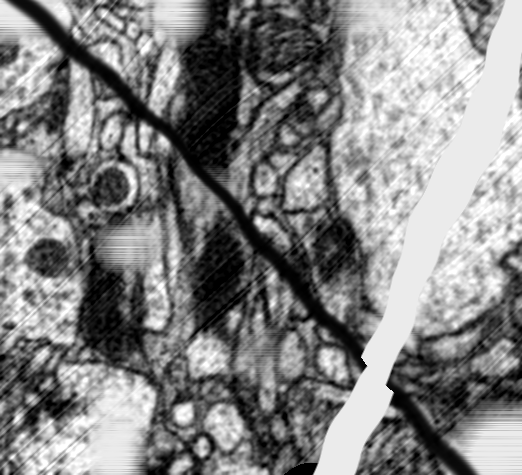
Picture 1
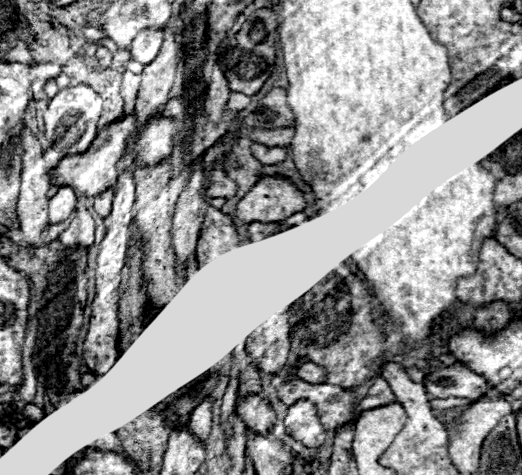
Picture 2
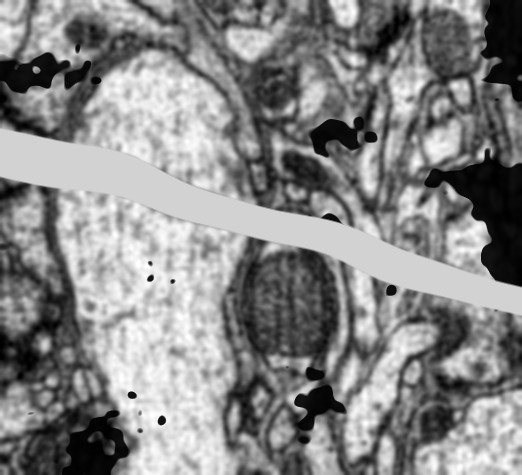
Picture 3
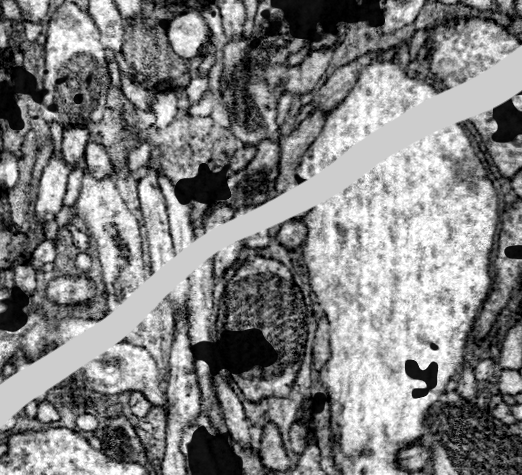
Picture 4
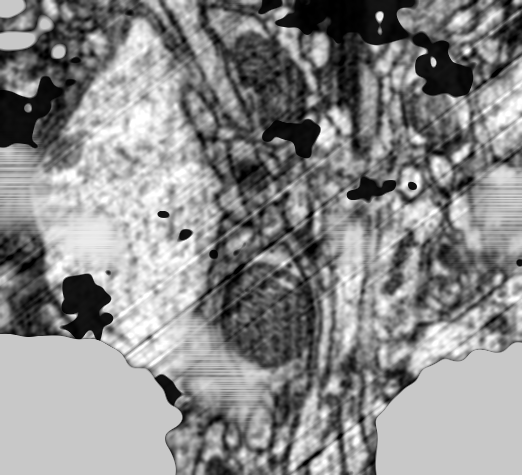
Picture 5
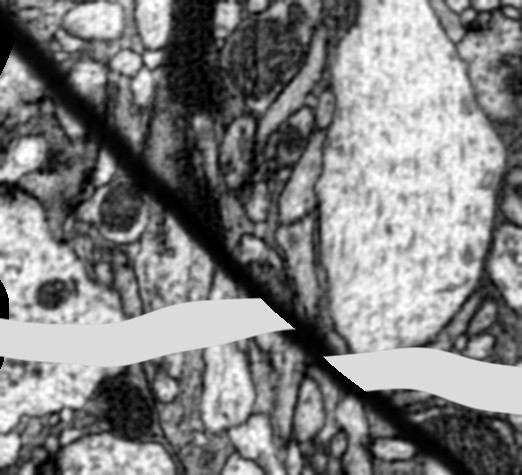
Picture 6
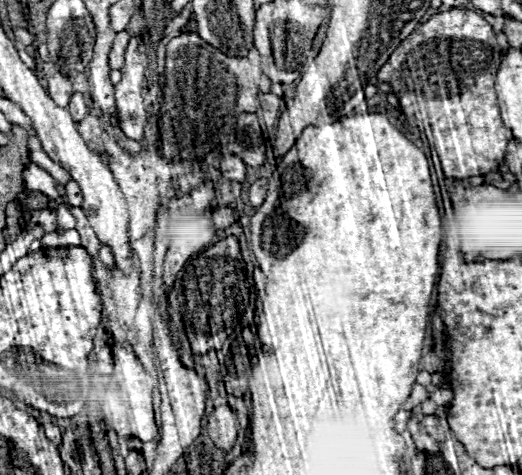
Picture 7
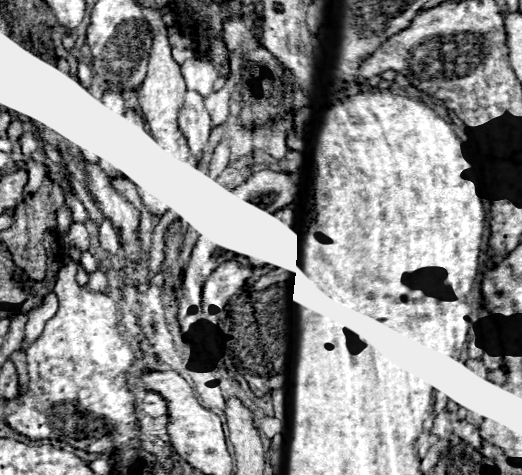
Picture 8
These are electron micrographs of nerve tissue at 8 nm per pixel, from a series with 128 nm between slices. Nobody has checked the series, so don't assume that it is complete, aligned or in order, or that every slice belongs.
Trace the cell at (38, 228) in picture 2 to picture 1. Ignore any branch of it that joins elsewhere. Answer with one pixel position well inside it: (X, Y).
(81, 112)

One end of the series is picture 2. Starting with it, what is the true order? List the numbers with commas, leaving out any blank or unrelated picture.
2, 1, 6, 5, 4, 3, 8, 7

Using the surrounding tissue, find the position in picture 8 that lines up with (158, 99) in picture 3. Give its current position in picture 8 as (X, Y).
(376, 126)

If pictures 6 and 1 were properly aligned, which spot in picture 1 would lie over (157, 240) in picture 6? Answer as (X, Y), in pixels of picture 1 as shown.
(147, 220)

